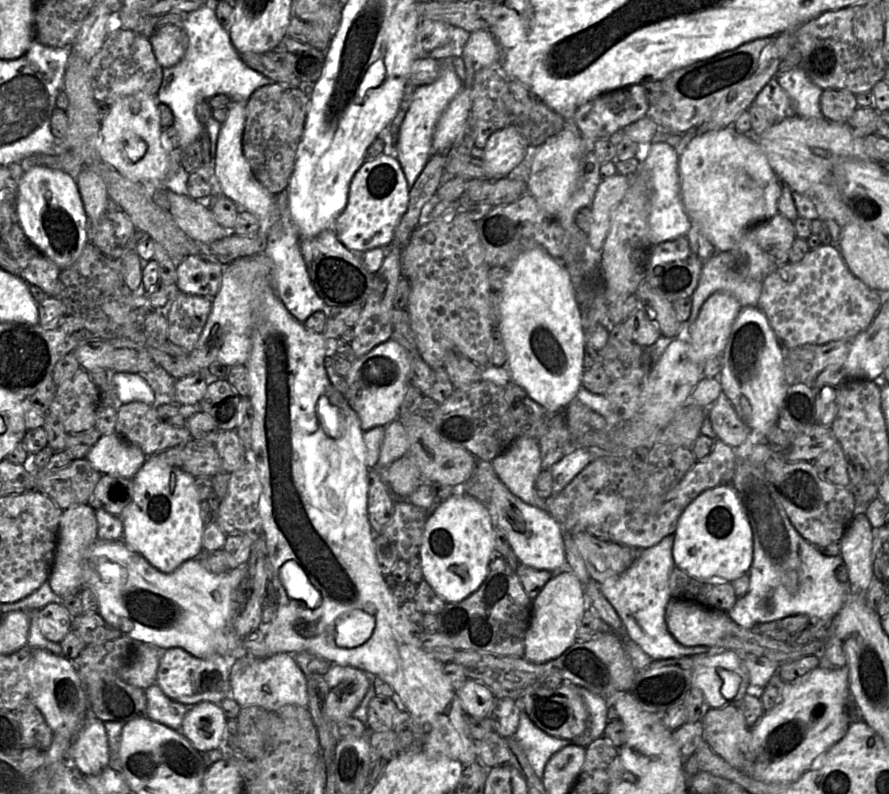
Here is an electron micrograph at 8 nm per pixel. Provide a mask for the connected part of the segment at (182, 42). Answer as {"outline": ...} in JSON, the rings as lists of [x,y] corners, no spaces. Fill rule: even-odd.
{"outline":[[[165,24],[158,27],[150,41],[155,57],[163,69],[176,65],[185,55],[187,42],[180,25]]]}

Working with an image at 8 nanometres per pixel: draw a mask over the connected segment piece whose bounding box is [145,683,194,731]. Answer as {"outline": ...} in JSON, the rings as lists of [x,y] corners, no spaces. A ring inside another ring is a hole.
{"outline":[[[157,683],[145,689],[145,696],[147,700],[145,717],[175,731],[180,731],[185,715],[194,707],[169,699]]]}

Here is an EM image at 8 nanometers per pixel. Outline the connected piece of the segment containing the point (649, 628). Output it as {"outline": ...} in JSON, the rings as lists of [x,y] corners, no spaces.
{"outline":[[[674,534],[663,538],[658,544],[640,550],[633,565],[622,575],[600,584],[600,590],[620,616],[623,625],[634,640],[653,660],[675,659],[684,656],[706,654],[706,646],[685,646],[669,632],[665,613],[672,595],[669,577],[676,567],[672,557]]]}

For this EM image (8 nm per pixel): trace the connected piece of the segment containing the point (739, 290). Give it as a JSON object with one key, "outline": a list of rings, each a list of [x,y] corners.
{"outline":[[[716,252],[702,267],[698,285],[691,296],[691,312],[677,338],[687,340],[689,329],[696,320],[703,303],[712,294],[726,292],[732,295],[741,307],[757,306],[762,281],[741,277],[731,267],[731,253]]]}

